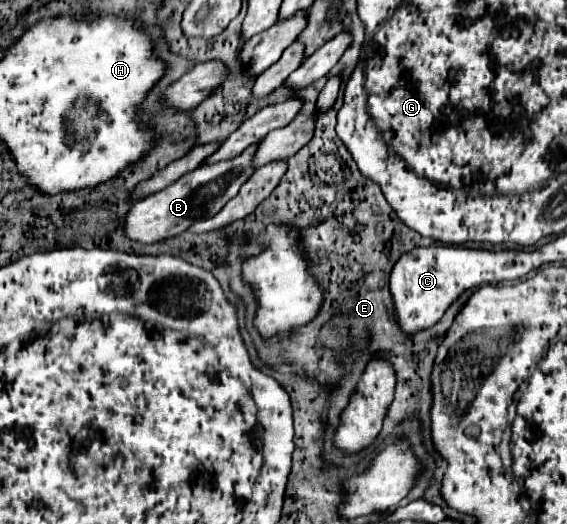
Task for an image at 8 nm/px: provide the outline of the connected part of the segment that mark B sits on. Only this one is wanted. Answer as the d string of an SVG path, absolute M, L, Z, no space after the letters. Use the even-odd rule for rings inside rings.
M249 147L241 155L215 163L215 165L201 165L191 173L185 173L181 179L177 179L173 185L165 187L163 191L157 191L137 203L131 205L129 215L125 215L123 223L123 235L137 243L157 243L161 239L175 237L183 231L187 231L195 221L213 217L229 199L237 195L241 185L251 177L253 169L253 155L257 151L255 147Z

